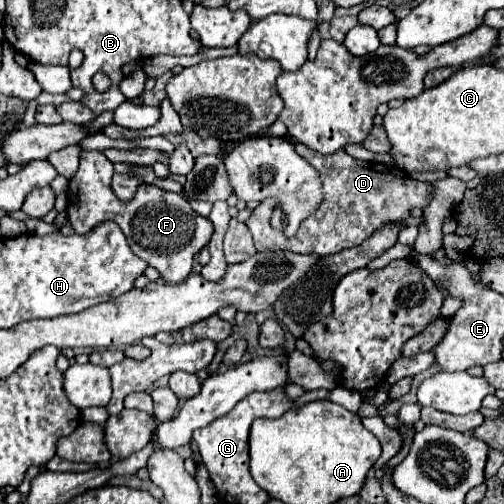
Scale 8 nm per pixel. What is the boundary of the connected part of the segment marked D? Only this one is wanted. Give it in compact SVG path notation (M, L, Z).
M296 143L296 151L302 157L306 157L310 165L318 167L318 171L322 173L322 181L326 183L326 199L322 203L322 209L310 215L310 219L302 221L294 237L286 237L280 231L270 227L268 219L276 203L274 201L260 203L254 209L252 217L246 221L258 251L288 249L288 251L318 253L318 255L340 253L348 247L360 245L382 225L388 225L398 219L406 219L412 207L424 207L428 203L428 193L432 191L430 183L414 181L406 171L398 167L358 161L350 157L344 149L336 151L334 155L322 155L318 151L310 151L310 147L302 143Z

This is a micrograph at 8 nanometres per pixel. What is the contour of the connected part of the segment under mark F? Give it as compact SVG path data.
M86 151L86 153L82 153L80 169L78 169L78 173L76 173L76 175L70 179L70 183L68 183L68 207L66 207L66 215L68 215L68 221L70 221L70 225L74 227L74 231L80 233L80 235L84 235L84 233L88 233L92 227L96 227L98 223L112 219L112 221L116 221L116 223L120 225L120 229L124 231L130 249L132 249L140 259L144 259L150 267L158 269L160 275L162 275L162 279L164 279L166 283L180 283L180 281L184 281L184 279L190 275L190 271L192 271L194 255L200 253L200 251L210 243L210 239L212 239L212 233L214 233L212 221L210 221L208 217L198 215L184 199L174 201L174 199L170 197L172 193L162 191L162 189L152 187L152 185L142 185L142 187L138 187L134 199L130 199L130 201L120 201L120 199L114 195L112 185L110 185L112 175L114 175L114 165L112 165L100 151Z

